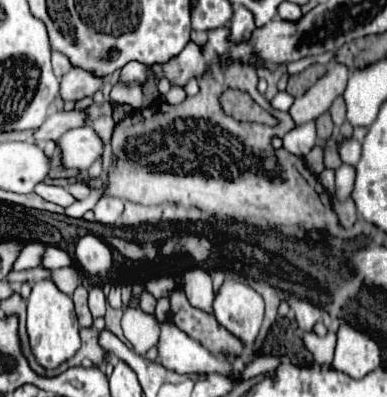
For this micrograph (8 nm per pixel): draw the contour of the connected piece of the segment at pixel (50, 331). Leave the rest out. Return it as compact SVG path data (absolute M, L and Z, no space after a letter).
M42 279L34 283L26 305L28 305L26 327L28 327L30 347L32 353L36 355L36 361L46 369L54 369L60 363L68 361L80 347L80 333L78 333L80 325L74 313L72 297L62 293L52 279Z

